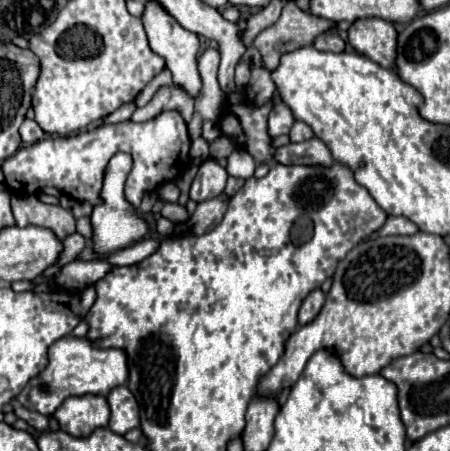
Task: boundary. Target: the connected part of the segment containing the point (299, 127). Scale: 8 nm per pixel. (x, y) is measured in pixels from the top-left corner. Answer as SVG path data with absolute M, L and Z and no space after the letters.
M294 122L292 130L290 130L290 142L304 142L310 140L314 134L310 130L310 126L306 126L304 122Z

